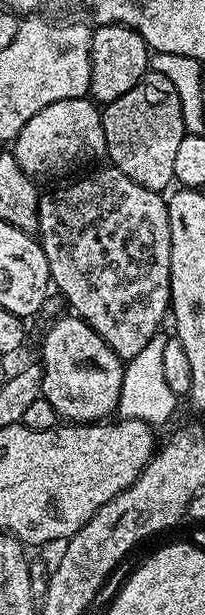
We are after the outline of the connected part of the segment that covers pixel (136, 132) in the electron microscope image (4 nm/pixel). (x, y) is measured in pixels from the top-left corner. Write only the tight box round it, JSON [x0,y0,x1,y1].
[101,70,186,193]

